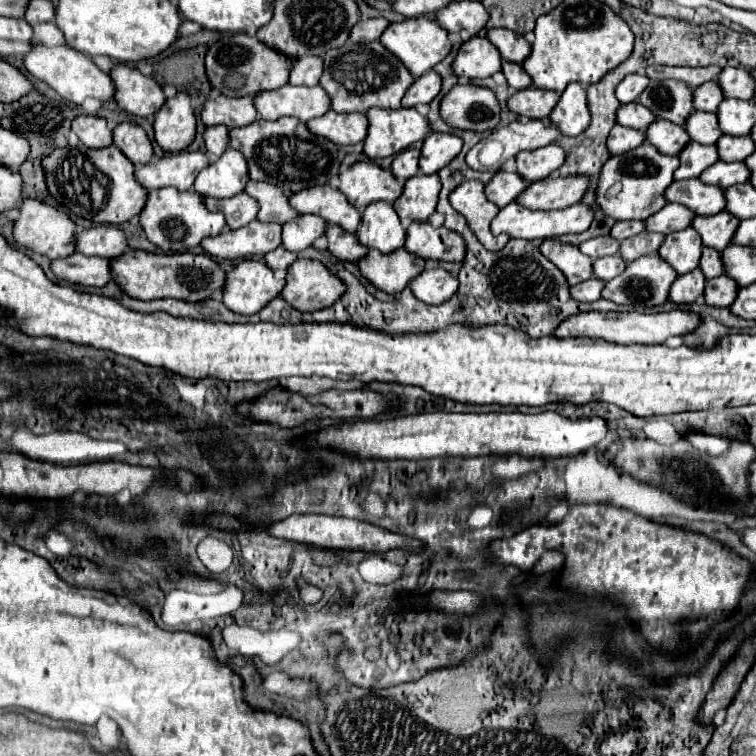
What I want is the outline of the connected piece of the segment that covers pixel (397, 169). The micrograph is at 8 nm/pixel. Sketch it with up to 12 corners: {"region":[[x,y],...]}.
{"region":[[416,148],[394,156],[392,174],[404,184],[418,174]]}

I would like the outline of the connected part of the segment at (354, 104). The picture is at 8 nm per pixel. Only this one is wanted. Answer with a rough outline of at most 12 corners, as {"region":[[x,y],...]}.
{"region":[[380,42],[322,56],[334,112],[400,108],[414,82]]}

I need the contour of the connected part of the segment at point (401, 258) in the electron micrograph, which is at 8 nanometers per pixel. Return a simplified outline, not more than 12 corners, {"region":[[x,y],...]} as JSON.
{"region":[[404,248],[368,250],[358,268],[378,290],[396,294],[424,270]]}

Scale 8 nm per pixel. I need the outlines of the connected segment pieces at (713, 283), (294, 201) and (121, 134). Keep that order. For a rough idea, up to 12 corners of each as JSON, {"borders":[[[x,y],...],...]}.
{"borders":[[[728,276],[706,282],[708,306],[726,308],[734,302],[738,284]],[[328,184],[288,200],[296,212],[316,214],[356,232],[360,212]],[[118,124],[114,144],[134,164],[146,164],[152,144],[142,126]]]}

